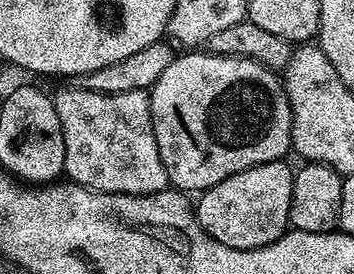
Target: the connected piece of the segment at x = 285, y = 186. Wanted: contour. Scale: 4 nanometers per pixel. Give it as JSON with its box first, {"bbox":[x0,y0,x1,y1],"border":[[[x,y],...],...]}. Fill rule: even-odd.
{"bbox":[194,159,294,251],"border":[[[275,159],[242,169],[242,173],[234,173],[203,192],[195,200],[194,210],[205,233],[214,237],[214,241],[222,241],[222,245],[239,251],[258,249],[281,239],[289,230],[292,218],[294,171],[286,164],[284,159]]]}

